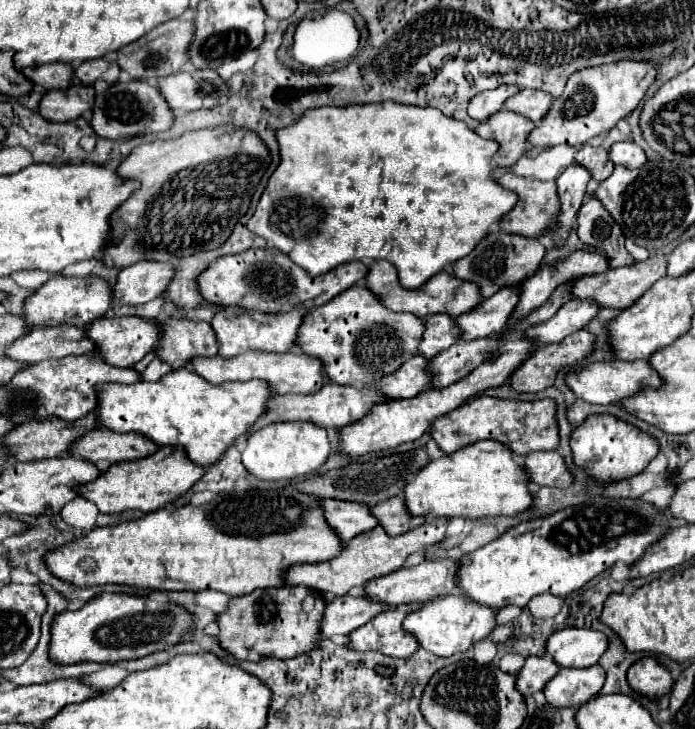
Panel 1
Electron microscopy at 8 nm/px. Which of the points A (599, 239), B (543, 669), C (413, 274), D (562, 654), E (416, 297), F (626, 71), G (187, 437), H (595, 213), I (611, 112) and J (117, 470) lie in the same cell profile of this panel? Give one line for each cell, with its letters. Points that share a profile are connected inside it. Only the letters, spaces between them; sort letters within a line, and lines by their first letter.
A H
B
C
D
E
F I
G
J

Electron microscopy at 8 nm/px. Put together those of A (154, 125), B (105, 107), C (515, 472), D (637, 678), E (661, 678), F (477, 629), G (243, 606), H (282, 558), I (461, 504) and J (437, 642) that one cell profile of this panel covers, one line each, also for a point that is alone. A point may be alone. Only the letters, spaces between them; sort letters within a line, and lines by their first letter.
A B
C I
D E
F J
G
H

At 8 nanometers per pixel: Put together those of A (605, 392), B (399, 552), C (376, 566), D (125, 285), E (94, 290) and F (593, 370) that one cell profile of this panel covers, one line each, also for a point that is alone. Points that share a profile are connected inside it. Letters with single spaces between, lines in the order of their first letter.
A F
B C
D
E

